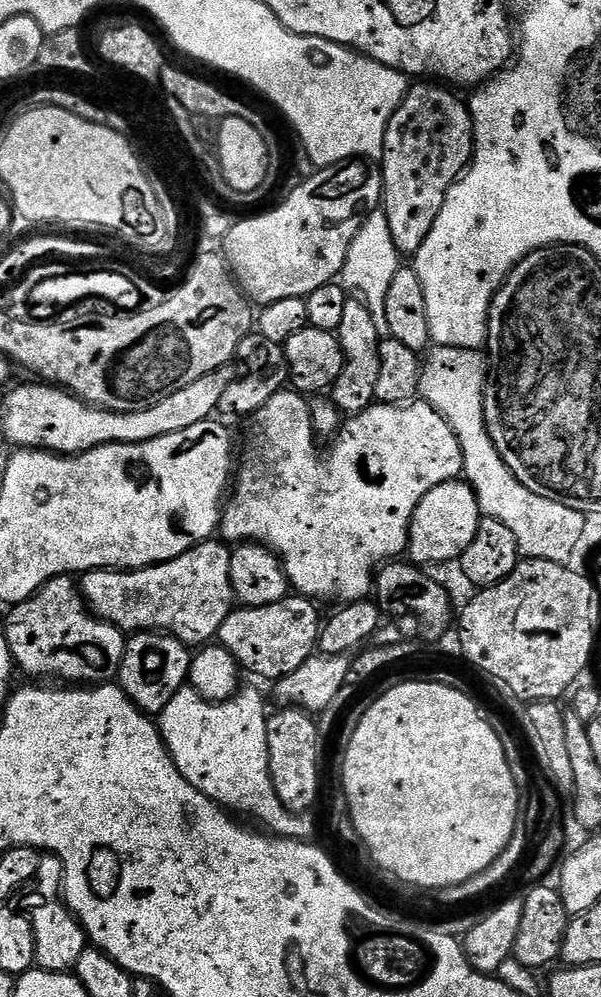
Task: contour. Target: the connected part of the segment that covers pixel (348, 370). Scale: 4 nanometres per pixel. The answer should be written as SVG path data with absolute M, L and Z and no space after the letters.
M349 298L338 335L344 351L344 369L332 385L330 395L341 413L355 414L366 410L376 400L382 334L378 326L374 326L374 314L370 314L368 305L359 298Z

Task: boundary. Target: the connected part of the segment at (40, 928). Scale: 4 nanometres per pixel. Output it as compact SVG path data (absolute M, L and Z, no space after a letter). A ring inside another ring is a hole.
M51 854L41 855L34 888L40 891L40 896L44 901L36 909L31 909L30 915L34 926L36 968L42 971L71 973L75 969L82 950L90 944L88 935L84 933L79 920L72 915L72 911L61 899L63 883L64 867L59 858Z

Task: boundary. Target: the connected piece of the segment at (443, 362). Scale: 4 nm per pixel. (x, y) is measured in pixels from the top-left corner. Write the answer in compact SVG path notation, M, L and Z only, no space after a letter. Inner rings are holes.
M436 346L423 357L418 396L423 403L438 410L450 430L454 430L454 438L458 438L458 446L462 446L462 476L475 490L481 513L509 528L514 542L518 542L521 557L567 564L582 535L585 513L534 494L534 490L524 488L510 466L506 466L486 426L484 387L487 381L488 357L483 351Z

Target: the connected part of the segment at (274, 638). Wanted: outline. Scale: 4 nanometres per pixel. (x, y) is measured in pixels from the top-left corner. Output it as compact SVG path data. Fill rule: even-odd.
M289 594L270 606L233 607L232 613L222 622L218 644L225 648L246 673L253 672L264 680L275 682L286 674L294 674L302 662L317 651L320 643L322 615L313 601Z

